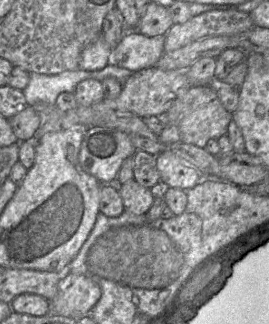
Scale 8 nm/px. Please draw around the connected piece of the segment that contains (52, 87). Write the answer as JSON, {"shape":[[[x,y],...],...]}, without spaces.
{"shape":[[[109,63],[102,70],[68,70],[56,75],[45,75],[30,73],[29,83],[23,91],[26,104],[36,105],[45,103],[55,105],[56,99],[62,92],[74,93],[79,82],[93,78],[100,82],[108,77],[112,77],[124,83],[133,72],[122,68],[114,63]]]}

